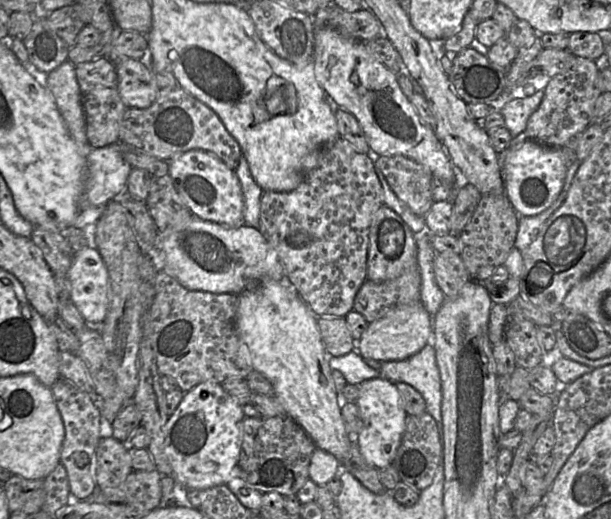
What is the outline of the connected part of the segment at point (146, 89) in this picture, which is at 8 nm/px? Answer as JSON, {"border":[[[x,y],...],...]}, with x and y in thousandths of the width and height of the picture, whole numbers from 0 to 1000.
{"border":[[[198,112],[188,121],[193,146],[193,173],[208,208],[236,210],[255,193],[260,166],[254,146],[226,114]]]}

